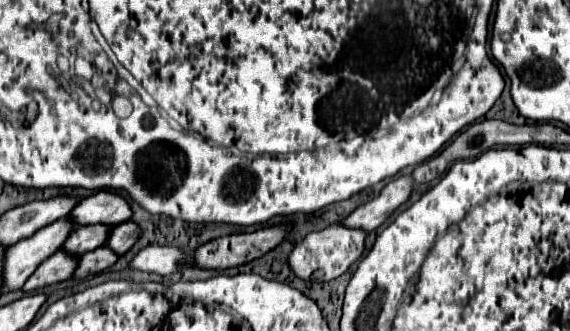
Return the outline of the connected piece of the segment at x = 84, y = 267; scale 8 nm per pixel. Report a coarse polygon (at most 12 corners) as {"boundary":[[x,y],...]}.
{"boundary":[[98,247],[84,253],[74,277],[88,277],[112,267],[118,255]]}

